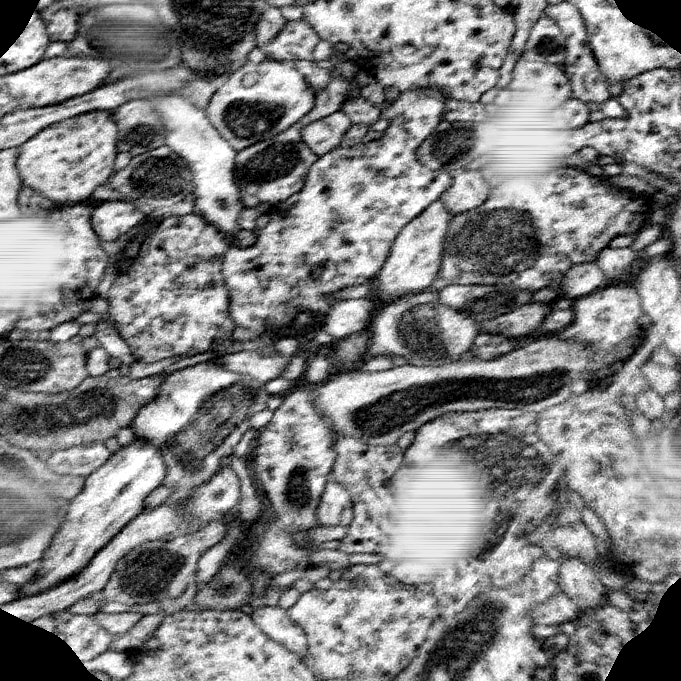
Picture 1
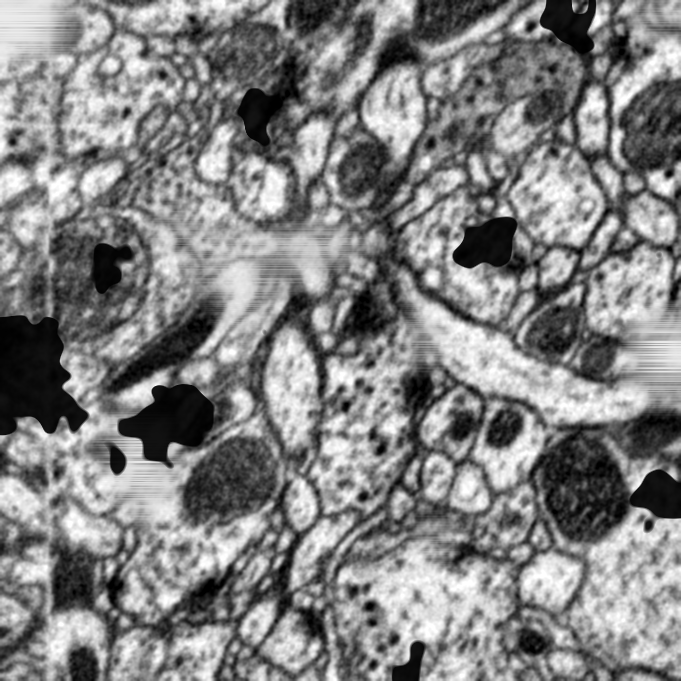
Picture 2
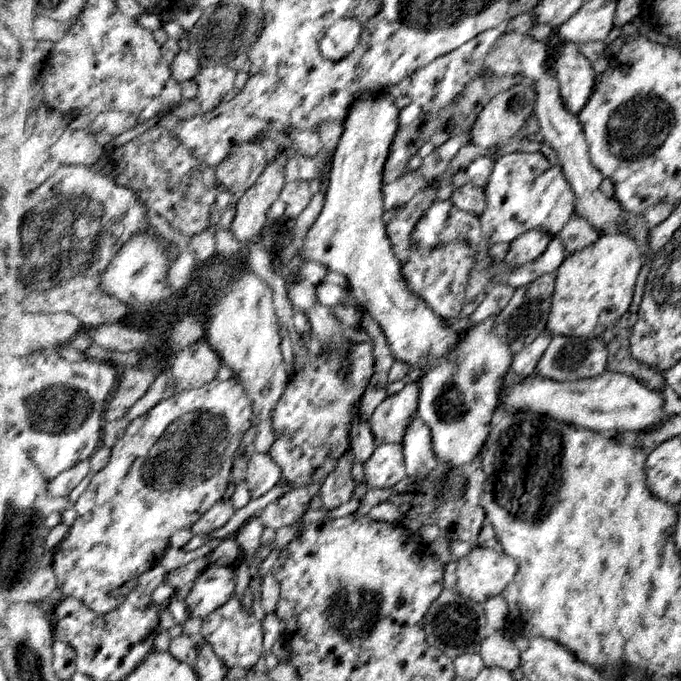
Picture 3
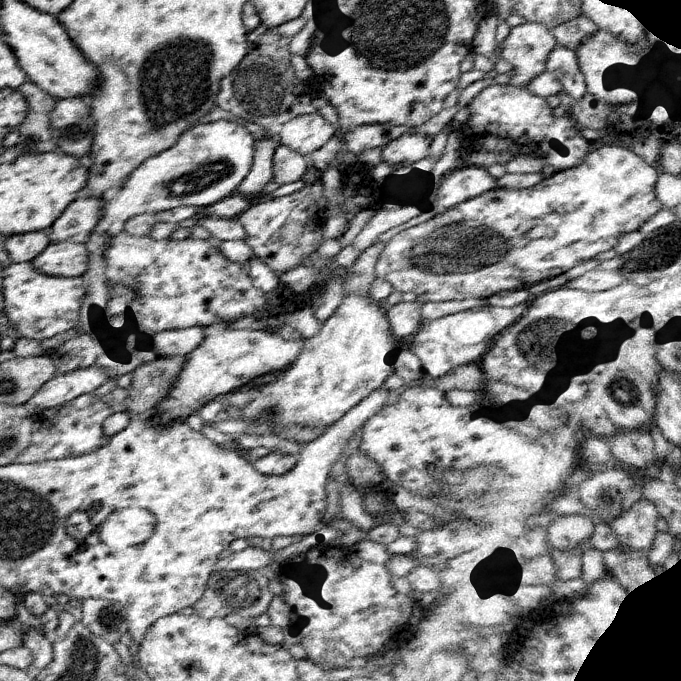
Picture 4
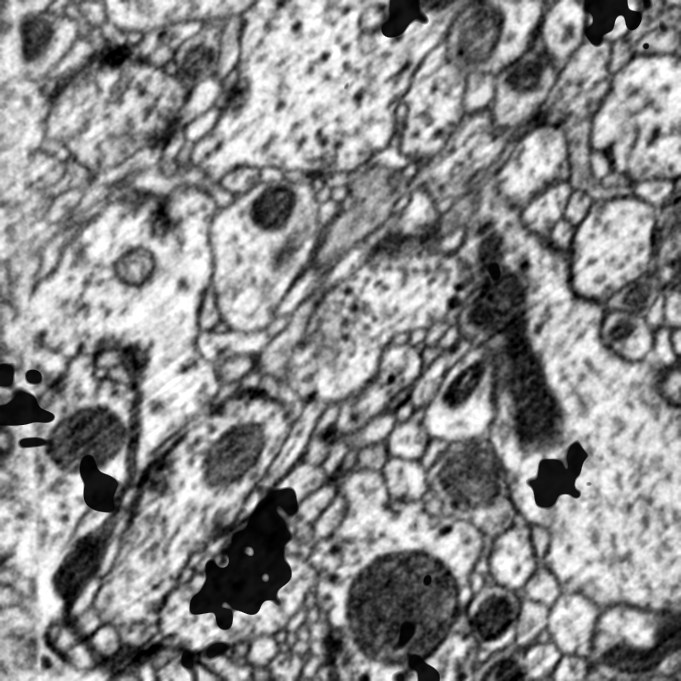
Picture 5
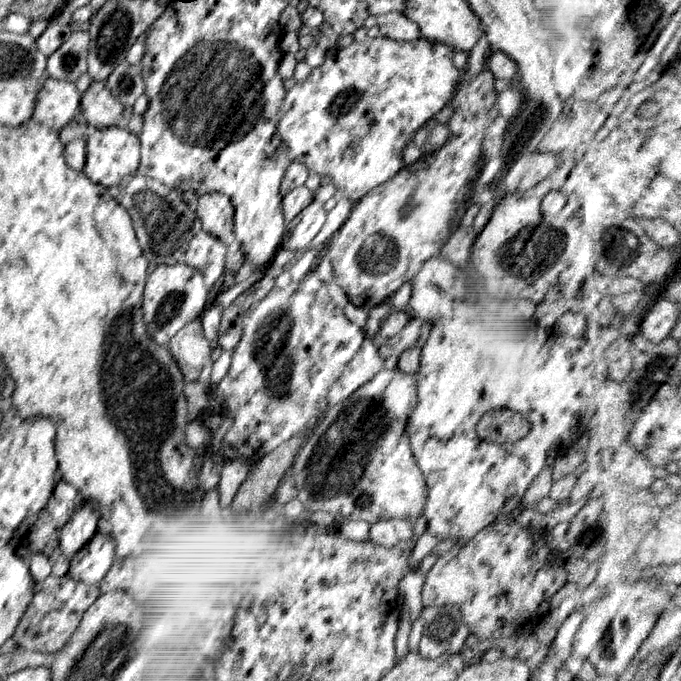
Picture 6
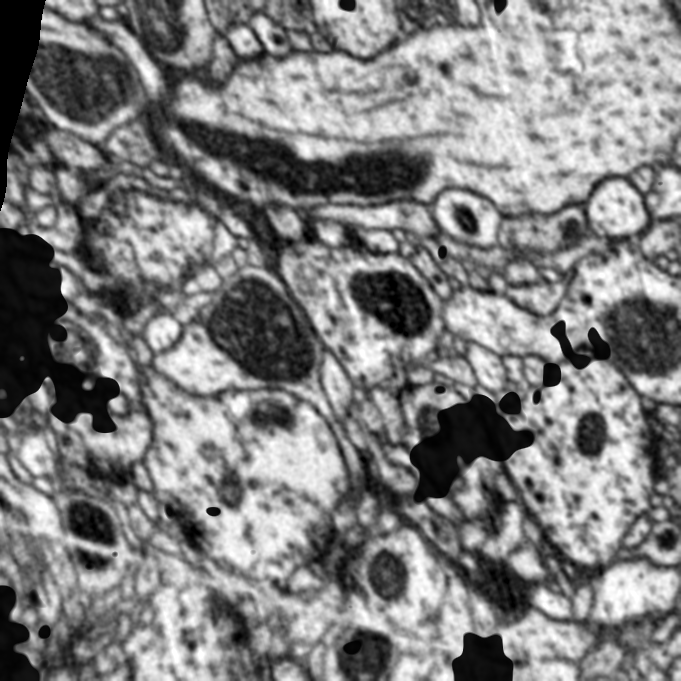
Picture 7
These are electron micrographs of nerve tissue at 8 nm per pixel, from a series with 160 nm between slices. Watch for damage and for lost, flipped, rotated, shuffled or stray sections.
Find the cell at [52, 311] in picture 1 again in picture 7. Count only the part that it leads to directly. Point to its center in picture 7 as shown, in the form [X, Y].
[247, 44]

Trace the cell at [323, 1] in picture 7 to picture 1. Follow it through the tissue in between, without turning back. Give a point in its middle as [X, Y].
[65, 161]

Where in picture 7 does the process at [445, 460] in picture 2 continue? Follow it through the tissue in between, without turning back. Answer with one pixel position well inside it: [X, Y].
[544, 297]

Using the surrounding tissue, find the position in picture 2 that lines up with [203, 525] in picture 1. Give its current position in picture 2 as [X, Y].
[301, 85]

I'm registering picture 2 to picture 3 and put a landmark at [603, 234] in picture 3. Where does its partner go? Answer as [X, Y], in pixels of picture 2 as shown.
[635, 231]

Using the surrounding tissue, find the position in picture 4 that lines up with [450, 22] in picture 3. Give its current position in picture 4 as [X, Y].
[28, 487]

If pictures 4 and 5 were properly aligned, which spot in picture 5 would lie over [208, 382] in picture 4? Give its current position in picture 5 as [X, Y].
[351, 210]

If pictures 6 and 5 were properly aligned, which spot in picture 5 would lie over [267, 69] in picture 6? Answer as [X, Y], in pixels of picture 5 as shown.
[345, 629]

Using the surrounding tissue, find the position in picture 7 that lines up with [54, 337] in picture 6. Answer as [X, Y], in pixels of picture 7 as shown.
[478, 96]

